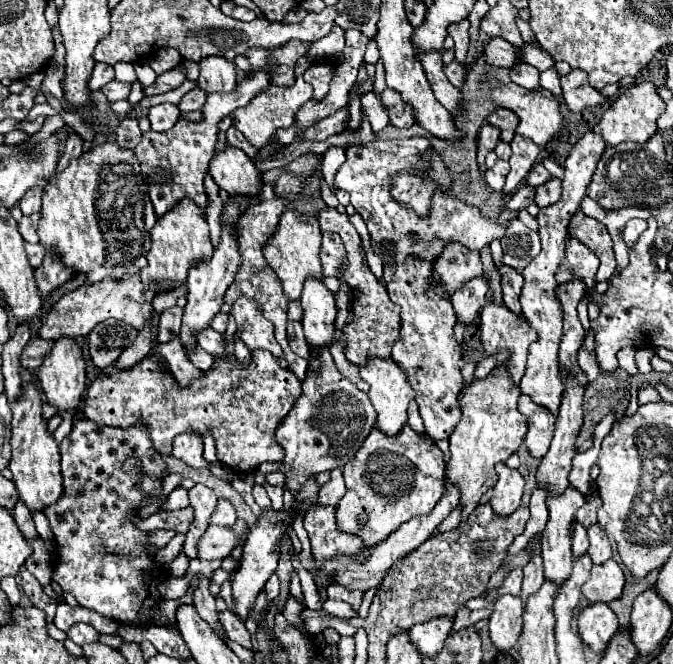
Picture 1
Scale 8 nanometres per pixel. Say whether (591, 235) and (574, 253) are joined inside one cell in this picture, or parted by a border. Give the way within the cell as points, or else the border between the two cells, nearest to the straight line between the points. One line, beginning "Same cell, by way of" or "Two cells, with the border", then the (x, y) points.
Two cells, with the border (568, 237), (577, 238), (579, 242), (585, 244), (599, 258), (600, 266), (596, 275), (597, 282), (610, 281)

